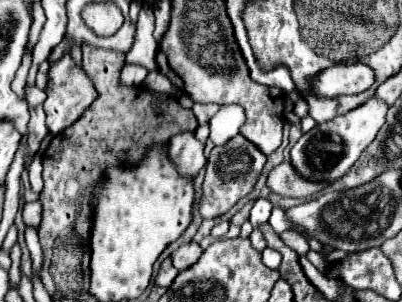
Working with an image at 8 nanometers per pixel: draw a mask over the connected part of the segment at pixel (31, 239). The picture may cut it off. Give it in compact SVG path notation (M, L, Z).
M26 228L24 236L26 236L26 244L28 244L28 250L30 250L30 256L32 256L32 270L40 278L40 270L42 270L42 262L44 262L44 252L42 252L40 242L38 242L38 232L34 228Z

